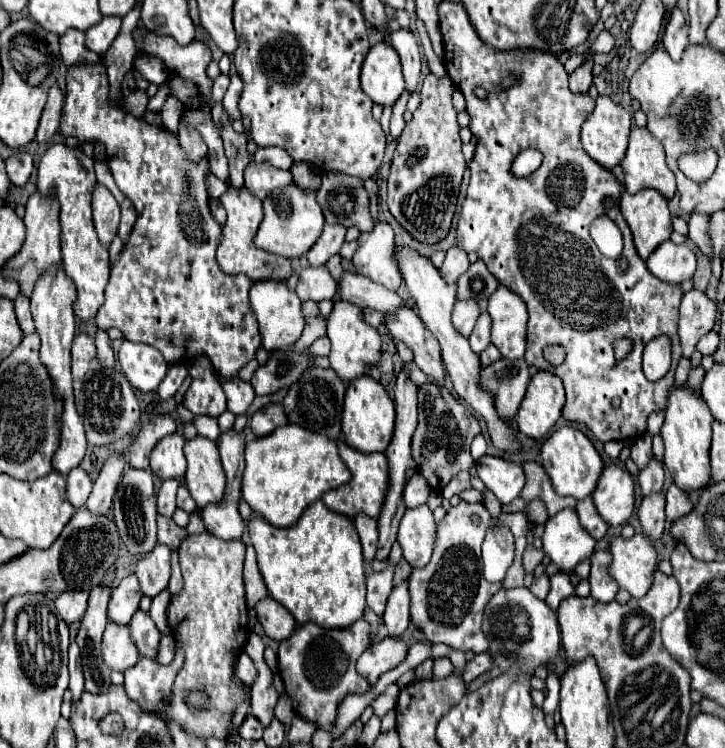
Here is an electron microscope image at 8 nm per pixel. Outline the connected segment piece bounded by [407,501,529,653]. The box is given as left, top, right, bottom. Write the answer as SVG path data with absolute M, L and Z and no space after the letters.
M465 503L451 507L443 521L437 525L437 545L427 567L413 569L409 575L409 593L411 593L411 621L423 631L427 641L445 643L453 649L483 653L489 649L489 641L481 629L483 611L491 597L503 587L521 587L525 569L521 567L521 557L527 547L527 517L523 513L501 513L499 517L515 535L517 555L509 569L505 583L489 583L483 577L481 565L481 541L493 517L483 503Z

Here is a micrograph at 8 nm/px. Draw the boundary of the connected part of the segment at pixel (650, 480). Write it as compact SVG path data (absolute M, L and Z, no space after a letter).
M653 457L651 463L645 469L641 469L641 473L639 473L639 487L641 487L643 495L647 495L651 491L659 491L663 487L663 479L665 479L663 463Z

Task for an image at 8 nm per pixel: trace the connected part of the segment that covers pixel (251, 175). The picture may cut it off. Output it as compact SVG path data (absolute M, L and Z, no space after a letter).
M251 161L245 169L245 185L259 197L265 199L275 187L287 187L293 183L291 171L281 171L271 167L269 163L255 163Z

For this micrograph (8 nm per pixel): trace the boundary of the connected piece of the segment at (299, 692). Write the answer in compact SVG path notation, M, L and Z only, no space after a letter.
M359 619L347 629L321 629L315 623L307 623L295 629L295 633L279 645L277 661L279 673L285 683L287 695L293 699L295 713L313 723L317 729L333 729L337 709L345 695L365 693L369 681L357 673L355 663L359 655L371 645L371 627Z

